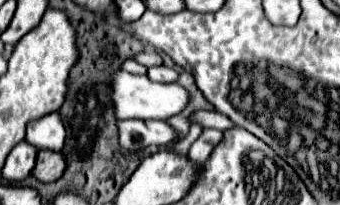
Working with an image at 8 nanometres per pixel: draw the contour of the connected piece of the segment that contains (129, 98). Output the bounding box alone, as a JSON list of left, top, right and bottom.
[110,71,190,119]

